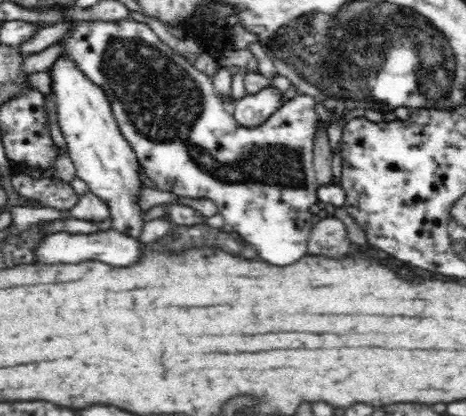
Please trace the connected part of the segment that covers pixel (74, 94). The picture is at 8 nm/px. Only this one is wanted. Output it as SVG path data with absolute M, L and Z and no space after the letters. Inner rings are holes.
M60 58L48 72L56 96L59 127L77 177L88 185L92 194L108 205L112 229L138 238L145 224L145 212L140 209L138 201L143 186L141 166L132 145L120 131L108 97L100 86L94 85L70 60Z

